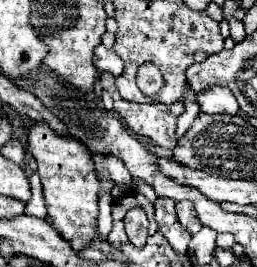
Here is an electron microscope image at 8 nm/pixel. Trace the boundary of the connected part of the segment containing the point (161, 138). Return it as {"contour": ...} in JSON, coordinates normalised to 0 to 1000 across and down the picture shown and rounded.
{"contour":[[[389,270],[389,315],[444,367],[451,427],[521,502],[580,517],[607,547],[638,547],[661,562],[685,547],[685,442],[661,427],[646,390],[529,390],[475,375],[428,270]]]}

